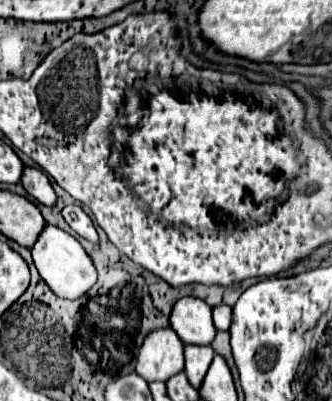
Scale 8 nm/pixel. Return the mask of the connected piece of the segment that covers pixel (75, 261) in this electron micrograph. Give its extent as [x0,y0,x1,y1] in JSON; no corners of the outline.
[31,226,97,300]

